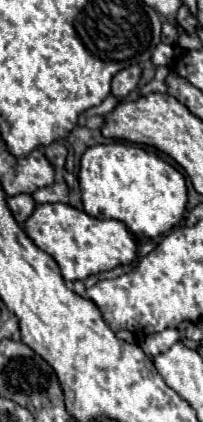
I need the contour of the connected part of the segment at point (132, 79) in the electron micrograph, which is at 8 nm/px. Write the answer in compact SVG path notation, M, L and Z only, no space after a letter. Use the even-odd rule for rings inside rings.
M128 66L128 68L120 70L112 78L112 94L116 98L126 98L128 94L132 94L136 90L140 76L142 76L142 68L140 66Z

